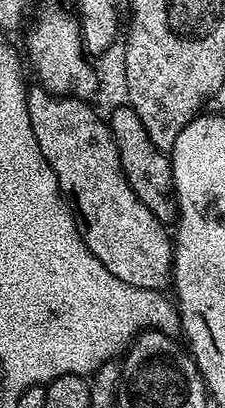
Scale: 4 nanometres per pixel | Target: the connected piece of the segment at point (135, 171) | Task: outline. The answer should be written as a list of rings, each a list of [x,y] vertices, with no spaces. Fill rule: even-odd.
[[[122,104],[114,109],[111,116],[108,116],[108,123],[120,154],[122,173],[128,178],[133,192],[148,210],[152,210],[152,214],[156,214],[159,221],[167,226],[171,225],[177,219],[177,200],[174,196],[174,176],[169,155],[159,151],[144,128],[140,116],[129,104]]]

